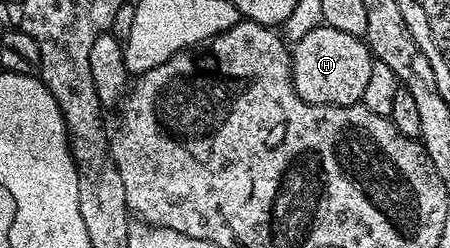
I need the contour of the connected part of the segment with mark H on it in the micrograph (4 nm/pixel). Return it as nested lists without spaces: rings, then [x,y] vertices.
[[[320,26],[294,41],[290,54],[293,86],[305,102],[349,106],[362,101],[373,57],[360,37],[345,34],[345,30]]]

